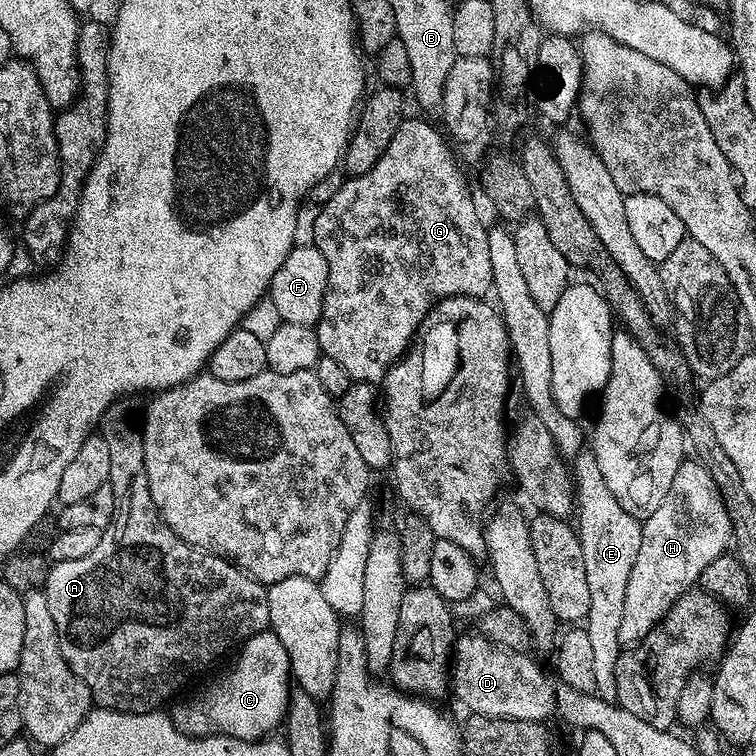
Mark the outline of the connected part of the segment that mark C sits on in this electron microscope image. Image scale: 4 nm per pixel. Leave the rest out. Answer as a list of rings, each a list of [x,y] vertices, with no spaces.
[[[271,630],[254,634],[240,645],[236,661],[197,696],[170,712],[176,728],[188,736],[229,736],[239,740],[265,739],[285,723],[290,695],[290,669],[286,646]]]

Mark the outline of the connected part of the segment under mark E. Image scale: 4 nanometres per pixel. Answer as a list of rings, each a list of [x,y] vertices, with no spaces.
[[[581,450],[574,457],[574,502],[578,507],[578,516],[580,512],[580,524],[578,523],[578,531],[582,542],[582,558],[586,562],[586,586],[590,586],[590,610],[588,611],[588,619],[586,627],[590,634],[590,650],[594,657],[594,682],[596,683],[596,692],[602,699],[612,702],[616,700],[616,684],[618,670],[616,667],[620,664],[620,651],[622,645],[620,643],[620,631],[622,630],[622,610],[626,610],[626,582],[630,578],[630,574],[634,570],[634,562],[638,558],[638,550],[642,542],[642,524],[636,517],[626,514],[626,510],[622,510],[622,506],[618,506],[618,500],[614,498],[614,494],[610,494],[610,486],[606,486],[606,482],[602,478],[602,470],[598,470],[598,462],[596,461],[596,453],[591,450]]]

